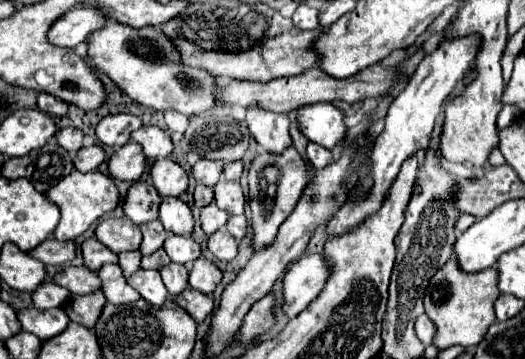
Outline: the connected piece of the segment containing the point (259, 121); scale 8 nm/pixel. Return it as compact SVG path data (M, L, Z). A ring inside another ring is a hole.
M261 108L247 110L247 126L255 142L261 150L269 154L281 154L285 148L291 146L289 136L289 114L275 114L265 112Z

